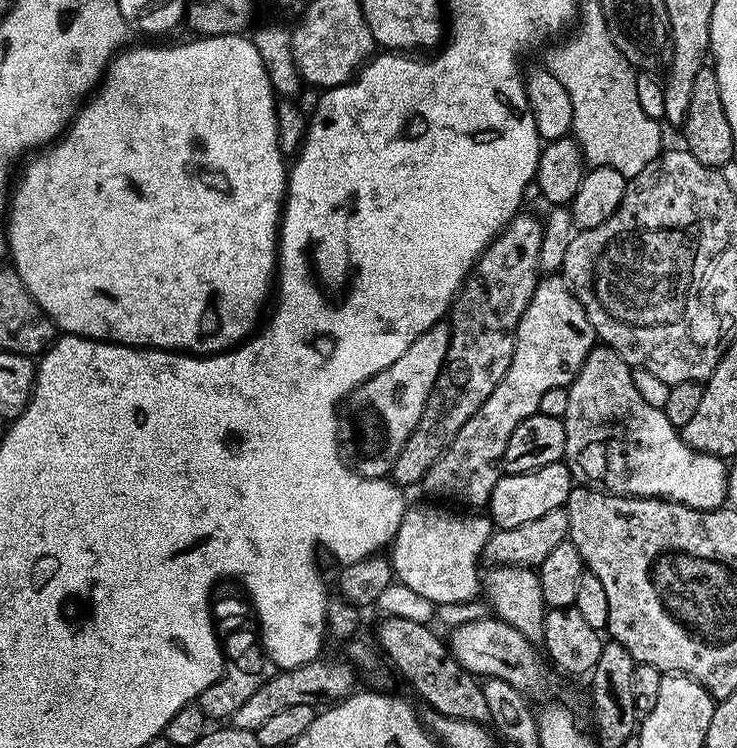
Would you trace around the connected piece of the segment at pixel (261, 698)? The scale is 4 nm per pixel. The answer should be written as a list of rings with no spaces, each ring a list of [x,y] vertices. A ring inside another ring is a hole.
[[[317,658],[302,666],[277,671],[276,675],[270,678],[270,682],[266,682],[266,686],[261,686],[247,702],[242,702],[242,706],[238,706],[238,710],[230,717],[231,727],[256,732],[258,726],[264,725],[272,715],[286,710],[289,706],[307,704],[320,706],[325,702],[339,702],[345,696],[351,696],[357,687],[355,672],[357,669],[344,658],[343,660],[324,659]]]

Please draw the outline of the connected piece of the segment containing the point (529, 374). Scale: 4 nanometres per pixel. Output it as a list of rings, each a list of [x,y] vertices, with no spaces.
[[[556,274],[545,275],[537,283],[534,294],[518,322],[515,337],[516,345],[506,374],[500,379],[498,386],[494,386],[490,398],[486,398],[482,406],[478,406],[470,422],[466,422],[466,426],[462,426],[462,430],[454,434],[454,442],[450,442],[448,449],[438,457],[434,466],[430,466],[430,470],[423,478],[422,488],[433,492],[437,496],[435,497],[437,501],[447,502],[452,506],[465,504],[468,508],[464,508],[468,510],[483,509],[494,486],[500,481],[502,475],[500,459],[506,450],[506,442],[510,442],[510,434],[514,434],[514,430],[518,427],[518,422],[526,422],[526,418],[539,412],[542,394],[546,394],[546,390],[567,388],[571,384],[573,378],[580,373],[582,362],[592,352],[598,340],[596,331],[592,329],[592,323],[586,318],[586,310],[576,301],[572,289]]]

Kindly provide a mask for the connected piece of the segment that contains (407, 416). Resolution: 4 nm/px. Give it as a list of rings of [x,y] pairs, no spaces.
[[[447,323],[435,324],[409,346],[402,358],[359,384],[348,397],[348,416],[356,431],[356,445],[352,448],[356,455],[354,468],[360,475],[384,478],[391,473],[414,426],[418,426],[418,418],[422,418],[426,398],[444,365],[451,333],[452,329]]]

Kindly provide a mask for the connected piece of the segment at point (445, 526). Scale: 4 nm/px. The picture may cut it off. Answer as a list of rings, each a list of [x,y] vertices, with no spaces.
[[[432,504],[405,509],[390,548],[393,575],[434,606],[475,601],[482,590],[478,562],[494,531],[492,519],[478,512],[462,513],[468,515],[464,516],[449,507]]]

